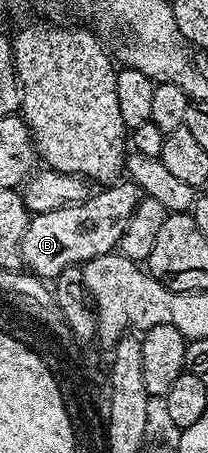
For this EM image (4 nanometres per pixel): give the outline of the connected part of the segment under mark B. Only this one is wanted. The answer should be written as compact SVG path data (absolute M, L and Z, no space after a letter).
M130 179L107 186L98 194L74 205L35 214L23 233L20 244L21 264L44 281L52 281L65 267L83 264L100 254L113 252L132 221L137 206L145 198L142 188Z

